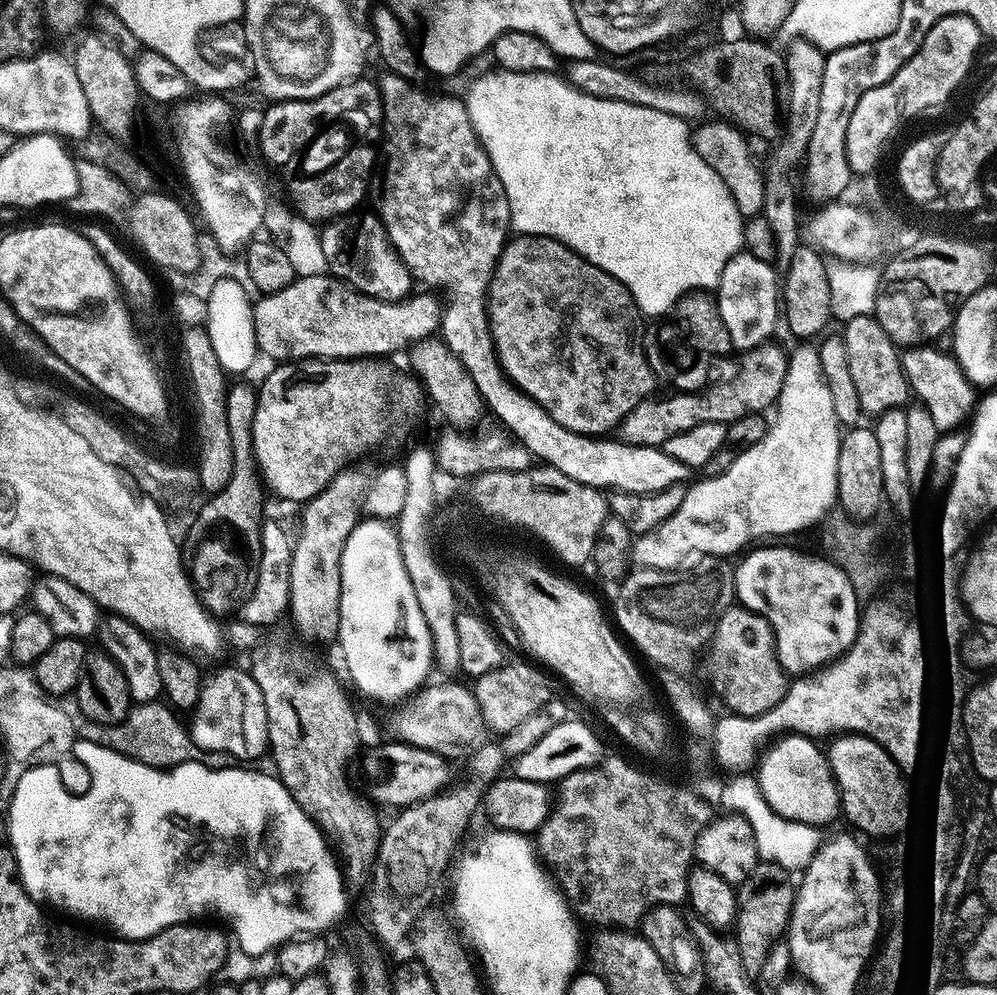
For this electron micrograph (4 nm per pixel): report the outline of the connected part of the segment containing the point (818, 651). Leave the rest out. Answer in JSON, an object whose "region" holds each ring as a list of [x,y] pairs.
{"region":[[[753,548],[736,568],[736,596],[741,605],[757,612],[772,627],[776,656],[788,674],[806,674],[834,660],[852,644],[859,628],[861,611],[856,608],[853,581],[823,555],[807,556],[797,548]]]}

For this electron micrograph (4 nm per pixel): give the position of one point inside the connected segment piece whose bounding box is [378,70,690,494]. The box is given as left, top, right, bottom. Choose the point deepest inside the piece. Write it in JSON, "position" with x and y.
{"position":[444,211]}

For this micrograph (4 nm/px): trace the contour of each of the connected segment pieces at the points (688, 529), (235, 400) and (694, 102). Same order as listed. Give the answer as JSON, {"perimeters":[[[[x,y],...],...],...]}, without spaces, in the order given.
{"perimeters":[[[[800,342],[796,349],[791,349],[788,358],[788,369],[786,370],[786,382],[782,382],[780,397],[777,398],[774,405],[774,411],[770,416],[770,423],[766,434],[758,442],[754,442],[750,447],[737,451],[732,460],[732,465],[725,472],[720,472],[717,476],[708,476],[705,480],[697,482],[693,488],[689,487],[682,498],[682,506],[666,518],[654,530],[639,533],[632,541],[631,559],[642,568],[657,568],[663,572],[670,572],[674,568],[679,568],[689,558],[700,556],[718,556],[727,558],[731,552],[736,552],[739,548],[742,550],[748,548],[748,543],[752,538],[761,537],[762,534],[790,534],[791,532],[803,533],[803,528],[819,525],[821,520],[837,503],[836,491],[838,490],[838,450],[840,449],[840,437],[842,435],[842,425],[839,418],[835,416],[833,399],[830,396],[830,387],[827,385],[826,378],[823,376],[822,365],[819,362],[819,354],[815,347],[810,346],[808,342]]],[[[233,383],[228,390],[226,418],[229,427],[231,450],[231,477],[227,480],[222,491],[213,493],[208,502],[201,508],[194,522],[191,524],[186,540],[181,541],[181,556],[186,568],[190,568],[195,560],[197,548],[209,537],[212,526],[226,522],[238,530],[244,538],[245,544],[250,547],[246,550],[247,561],[254,566],[261,562],[263,552],[262,525],[264,521],[264,492],[266,488],[263,477],[260,475],[260,467],[253,451],[253,424],[254,414],[257,413],[258,394],[254,388],[246,384]]],[[[603,59],[567,61],[566,79],[568,83],[573,84],[582,94],[590,94],[594,98],[606,98],[610,102],[630,102],[633,108],[650,106],[650,110],[662,110],[662,114],[671,116],[693,118],[692,116],[698,115],[700,111],[705,111],[704,101],[694,92],[690,90],[682,92],[672,88],[673,86],[647,84],[634,72],[627,72],[624,68],[615,68]]]]}

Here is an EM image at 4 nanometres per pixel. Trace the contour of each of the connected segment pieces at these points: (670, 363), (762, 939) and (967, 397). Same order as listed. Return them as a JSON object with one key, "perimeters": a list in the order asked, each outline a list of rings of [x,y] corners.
{"perimeters":[[[[700,290],[681,296],[668,312],[649,324],[652,325],[649,328],[647,325],[642,332],[644,357],[660,378],[676,376],[679,372],[686,371],[699,358],[700,352],[705,352],[708,356],[724,356],[733,351],[730,334],[716,309],[715,299]]],[[[757,862],[754,870],[736,888],[736,940],[734,947],[742,958],[742,966],[749,974],[762,970],[762,964],[771,948],[787,933],[788,915],[794,895],[793,881],[788,881],[789,873],[777,864]]],[[[936,346],[909,348],[901,355],[900,364],[904,367],[911,395],[930,412],[940,434],[951,434],[971,417],[978,403],[978,395],[976,396],[977,389],[966,378],[956,357],[944,352],[939,352]]]]}

